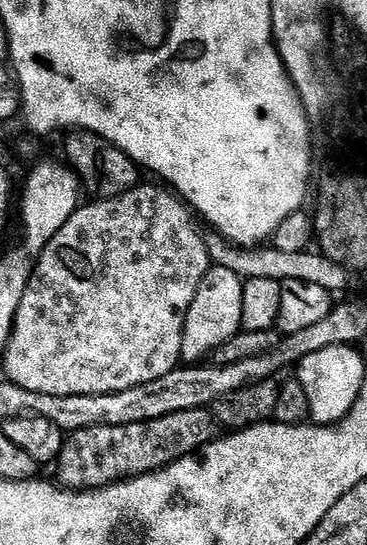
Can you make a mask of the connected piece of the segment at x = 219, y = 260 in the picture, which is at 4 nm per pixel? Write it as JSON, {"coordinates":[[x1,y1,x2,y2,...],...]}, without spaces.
{"coordinates":[[217,235,211,236,208,244,211,262,214,265,228,267,228,271,236,271,238,276,243,279,252,277,256,279,276,279,283,283,303,281,324,287,331,295,338,295,338,292,349,283,351,277,346,268,332,263,318,251,289,253,273,247,239,247]]}

